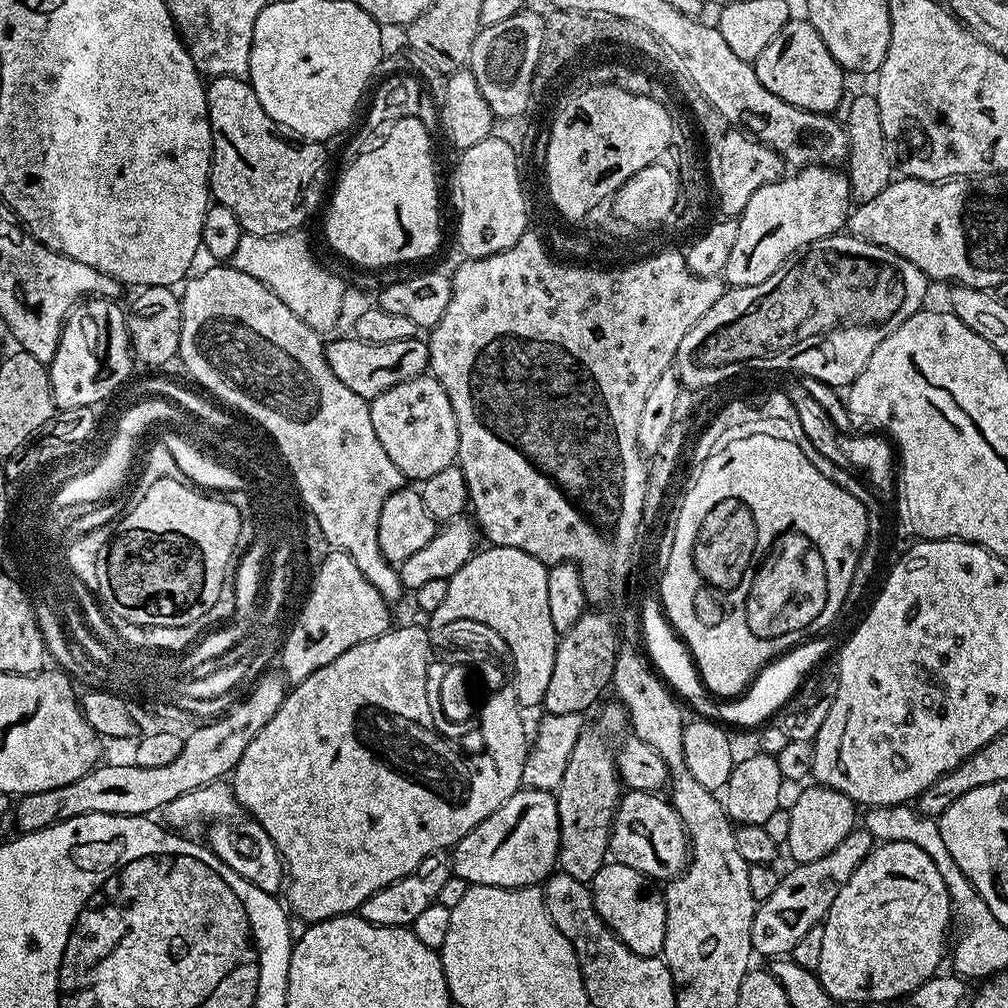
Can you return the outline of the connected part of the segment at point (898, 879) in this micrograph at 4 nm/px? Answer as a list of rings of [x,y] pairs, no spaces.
[[[890,841],[873,847],[872,853],[860,863],[858,870],[854,870],[854,874],[850,874],[850,882],[846,882],[846,886],[842,886],[838,890],[838,898],[834,898],[828,915],[822,921],[824,929],[822,934],[822,962],[818,969],[818,975],[826,994],[830,994],[833,1001],[849,1000],[852,1004],[884,1004],[887,1000],[898,999],[899,996],[911,997],[915,988],[922,986],[922,982],[926,982],[930,977],[937,975],[941,971],[940,963],[943,960],[945,963],[946,960],[944,943],[949,943],[950,925],[952,923],[951,900],[948,888],[943,881],[943,875],[938,872],[938,866],[934,864],[926,851],[914,846],[911,842],[902,841]]]

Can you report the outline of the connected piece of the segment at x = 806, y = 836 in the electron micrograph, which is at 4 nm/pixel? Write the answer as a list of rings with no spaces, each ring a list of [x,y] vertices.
[[[811,786],[793,804],[790,804],[790,834],[786,851],[793,856],[796,864],[814,862],[826,854],[830,854],[857,827],[858,805],[856,801],[849,798],[833,788],[823,786]]]

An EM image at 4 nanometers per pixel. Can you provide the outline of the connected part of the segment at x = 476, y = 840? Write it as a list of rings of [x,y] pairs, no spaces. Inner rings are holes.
[[[521,787],[451,849],[451,871],[468,883],[531,888],[552,875],[560,855],[560,819],[551,791]]]

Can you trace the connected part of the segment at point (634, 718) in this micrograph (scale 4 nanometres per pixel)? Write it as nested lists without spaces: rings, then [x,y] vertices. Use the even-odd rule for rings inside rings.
[[[621,647],[616,653],[616,664],[612,670],[612,680],[610,683],[611,691],[616,691],[615,699],[622,705],[627,723],[632,724],[631,731],[657,752],[657,754],[666,761],[675,762],[676,759],[683,757],[686,752],[686,743],[684,744],[684,728],[686,732],[686,720],[680,713],[677,697],[670,691],[668,684],[660,678],[659,675],[650,667],[649,661],[639,652],[636,653],[632,648]]]

